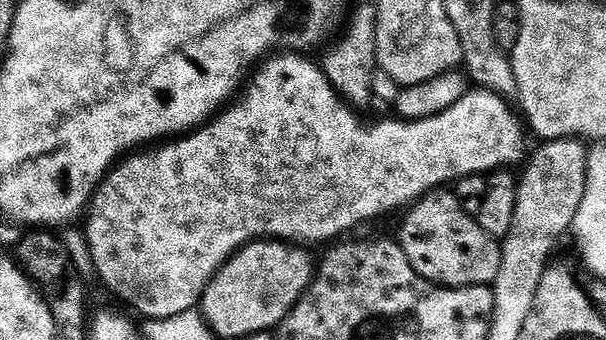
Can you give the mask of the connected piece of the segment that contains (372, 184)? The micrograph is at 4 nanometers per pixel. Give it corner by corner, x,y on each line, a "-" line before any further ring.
277,52
266,57
252,71
247,85
240,91
236,101
210,118
205,125
198,126
196,130
166,141
164,144
157,144
152,148
145,148
140,152
133,152
122,157
117,165
105,175
104,182
93,195
87,211
89,223
83,226
89,242
92,269
97,269
98,276
105,281
106,288
115,297
122,298
131,309
138,310
145,320
179,316
183,312
194,309
200,303
202,294
209,287
209,281
217,274
217,271
241,247
248,246
254,240
280,240
286,244
300,244
305,248
314,248
313,246
319,245
320,242
330,241
329,243
332,243
345,236
340,236
340,234
355,229
360,222
381,218
384,214
399,209
400,206
408,207
424,198
426,194
436,191
438,188
448,187
445,186
448,182
453,184
472,174
485,176
495,170
513,168
516,167
517,161
520,163
526,157
525,134
527,135
527,130
518,111
516,109
513,111
509,107
512,105
506,99
500,98
498,94
492,94
490,90
470,89
454,106
447,108
447,112
443,112
439,116
431,116
427,120
407,122
396,116
390,116
390,118
383,119
382,122
365,123
361,122
362,115
354,110
348,102
344,102
335,92
335,88
329,83
327,76
321,71
320,65
316,61
308,62
307,59
300,58
297,54
281,53

